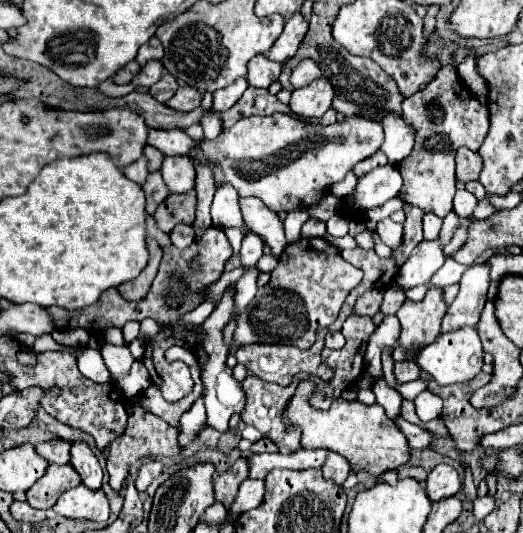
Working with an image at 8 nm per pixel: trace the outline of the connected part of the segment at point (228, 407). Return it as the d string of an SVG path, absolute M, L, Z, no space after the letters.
M225 292L223 294L223 300L219 302L219 306L215 306L215 310L211 312L211 316L201 324L201 330L205 330L207 338L201 342L201 346L209 352L209 362L205 366L205 372L203 372L203 386L205 386L205 408L207 408L207 426L209 428L215 428L219 432L227 432L229 430L229 418L231 414L235 412L241 412L243 410L243 404L245 404L245 392L241 388L241 384L233 378L231 374L231 368L227 368L225 360L227 360L227 348L221 340L221 332L223 332L223 324L227 324L227 318L231 318L231 304L233 300L233 292Z

